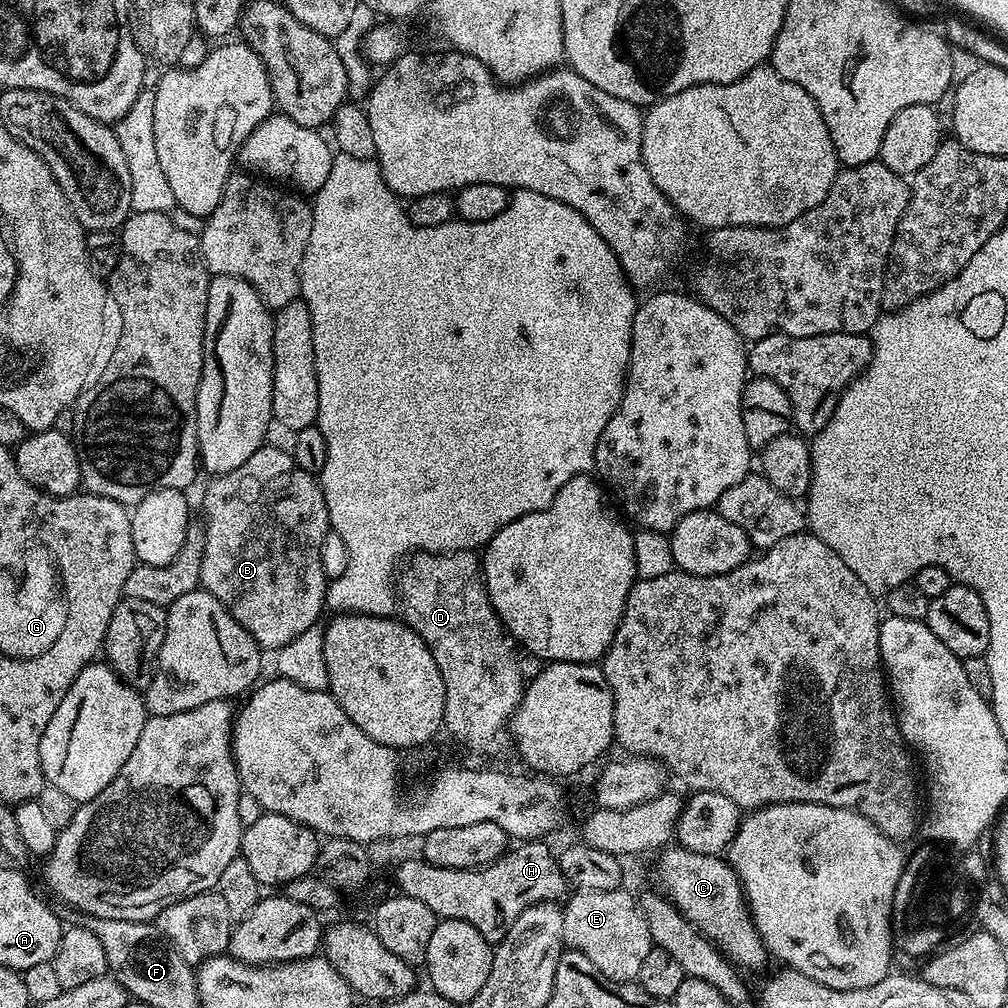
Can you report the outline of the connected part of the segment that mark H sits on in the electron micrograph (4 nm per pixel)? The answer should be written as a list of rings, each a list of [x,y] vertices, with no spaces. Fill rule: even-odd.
[[[543,839],[517,843],[516,849],[505,851],[484,868],[434,866],[422,858],[404,860],[396,868],[396,884],[400,887],[397,889],[399,895],[430,906],[440,920],[470,922],[482,938],[498,942],[522,910],[544,901],[559,901],[559,896],[565,895],[566,881],[557,853],[544,844],[547,843]]]

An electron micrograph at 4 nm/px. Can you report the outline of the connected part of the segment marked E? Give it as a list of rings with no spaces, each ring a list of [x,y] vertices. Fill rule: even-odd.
[[[623,887],[614,890],[573,891],[567,897],[568,905],[563,905],[564,921],[562,934],[564,944],[571,951],[586,954],[602,974],[611,980],[636,980],[638,970],[642,970],[642,961],[654,947],[650,938],[650,926],[646,926],[646,918],[640,909],[639,899],[624,892]]]

